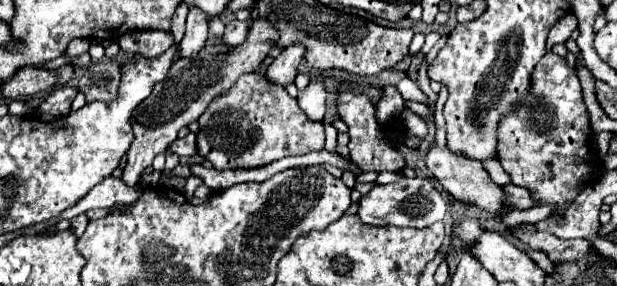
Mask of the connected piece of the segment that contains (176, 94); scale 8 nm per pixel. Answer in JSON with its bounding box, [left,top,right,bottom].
[121,21,277,187]

